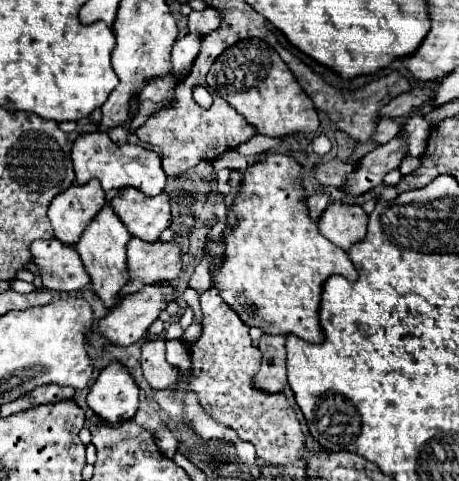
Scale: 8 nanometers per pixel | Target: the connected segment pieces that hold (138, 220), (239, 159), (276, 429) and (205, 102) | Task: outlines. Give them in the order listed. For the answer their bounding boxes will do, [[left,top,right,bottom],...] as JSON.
[[110,187,172,241],[214,151,256,171],[192,287,304,465],[193,86,213,108]]

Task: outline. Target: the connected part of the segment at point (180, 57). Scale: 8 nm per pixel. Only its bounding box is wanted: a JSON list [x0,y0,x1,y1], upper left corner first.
[172,33,202,77]

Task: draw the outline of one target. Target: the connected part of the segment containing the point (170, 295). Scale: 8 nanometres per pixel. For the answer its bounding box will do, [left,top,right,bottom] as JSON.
[100,281,178,345]

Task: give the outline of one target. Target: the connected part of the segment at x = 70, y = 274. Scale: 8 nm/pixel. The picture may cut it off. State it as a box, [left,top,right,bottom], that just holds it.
[30,239,90,293]

